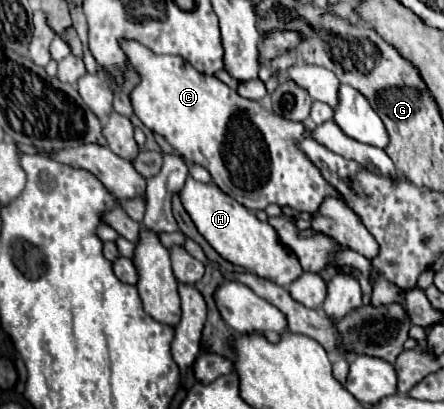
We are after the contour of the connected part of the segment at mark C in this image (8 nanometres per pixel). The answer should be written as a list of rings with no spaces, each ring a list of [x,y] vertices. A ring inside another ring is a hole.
[[[122,38],[120,46],[122,46],[122,52],[126,54],[128,68],[140,76],[140,82],[128,94],[134,114],[142,120],[146,128],[164,136],[180,156],[206,168],[214,184],[220,190],[226,190],[230,196],[234,196],[242,206],[250,208],[252,212],[258,212],[274,202],[278,206],[290,204],[296,210],[312,214],[318,210],[324,196],[328,194],[338,196],[336,190],[324,182],[318,168],[296,146],[296,142],[302,136],[306,136],[304,124],[290,122],[282,116],[272,114],[262,104],[238,96],[236,90],[228,88],[218,78],[194,70],[194,66],[190,66],[190,62],[186,62],[184,58],[154,54],[150,48],[130,38]]]

